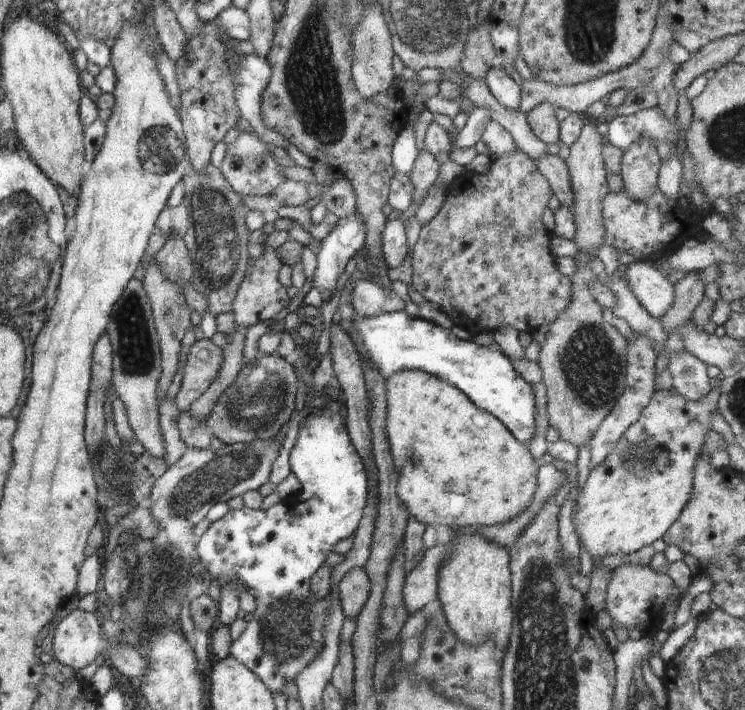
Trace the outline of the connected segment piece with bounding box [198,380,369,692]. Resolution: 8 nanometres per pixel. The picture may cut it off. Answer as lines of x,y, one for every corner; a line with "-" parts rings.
334,380
328,383
325,392
333,398
331,403
303,420
298,440
290,447
289,463
294,476
300,481
300,488
269,509
251,509
246,505
239,510
228,509
220,520
213,522
198,537
198,556
211,580
218,580
221,587
235,583
240,592
256,590
252,593
256,603
255,614
252,620
248,620
240,638
232,641
228,657
247,665
272,692
282,692
286,681
294,680
303,668
320,656
326,644
331,599
316,600
310,586
322,563
332,553
333,546
358,531
364,507
367,506
369,478
347,431
344,393

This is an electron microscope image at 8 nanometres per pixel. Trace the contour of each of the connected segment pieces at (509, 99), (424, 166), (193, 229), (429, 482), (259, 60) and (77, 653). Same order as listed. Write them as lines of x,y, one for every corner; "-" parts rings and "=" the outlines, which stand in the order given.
497,65
490,67
486,73
485,81
494,98
505,109
517,109
521,99
521,86
=
422,149
417,152
415,156
412,170
409,172
409,180
414,185
413,201
409,206
409,209
400,217
402,220
407,220
415,213
416,206
419,204
423,196
432,188
434,182
438,178
438,172
440,169
440,163
436,160
435,156
432,156
430,151
=
208,162
208,166
206,166
206,170
204,171
196,171
193,168
190,174
183,176
181,181
183,182
185,192
182,205
188,210
191,220
190,226
182,240
188,246
188,250
193,250
192,260
193,264
196,265
191,284
200,294
205,295
207,300
206,311
211,312
215,317
219,314
232,313
232,303
250,260
247,252
247,242
250,232
248,232
244,224
247,211
243,209
243,204
241,203
242,197
230,188
220,168
212,166
211,162
=
408,369
395,372
387,378
387,424
386,431
391,443
391,453
394,456
395,467
399,473
399,484
397,493
403,505
408,507
410,516
417,518
426,526
429,524
440,525
451,530
491,527
492,525
503,525
514,520
522,511
529,507
532,497
535,495
539,482
540,460
532,456
532,448
524,444
507,428
503,421
498,420
492,413
486,412
477,406
467,393
463,393
455,385
440,377
428,374
421,370
=
258,54
244,55
238,67
232,67
237,76
236,100
244,120
250,122
264,143
287,147
290,143
277,130
269,129
262,120
261,96
271,77
268,61
=
75,609
57,625
51,656
78,671
90,664
104,648
97,614

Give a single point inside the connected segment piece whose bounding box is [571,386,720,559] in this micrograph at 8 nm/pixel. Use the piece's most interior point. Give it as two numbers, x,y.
633,498

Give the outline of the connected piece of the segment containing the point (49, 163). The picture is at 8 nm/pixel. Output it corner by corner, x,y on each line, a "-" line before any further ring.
24,12
17,16
16,19
8,20
7,26
2,37
2,54
1,54
1,78
2,88
6,90
6,98
10,99
13,119
15,120
15,129
20,142
26,148
27,153
35,160
36,164
39,164
39,168
48,175
50,180
54,179
56,184
59,184
66,192
78,195
80,192
80,186
82,186
82,174
84,172
84,166
82,166
82,120
81,116
78,116
78,102
82,102
82,88
80,88
80,78
78,78
78,72
74,68
74,62
72,62
72,54
64,48
64,44
48,30
44,28
42,23
38,24
36,19
30,18
30,14

